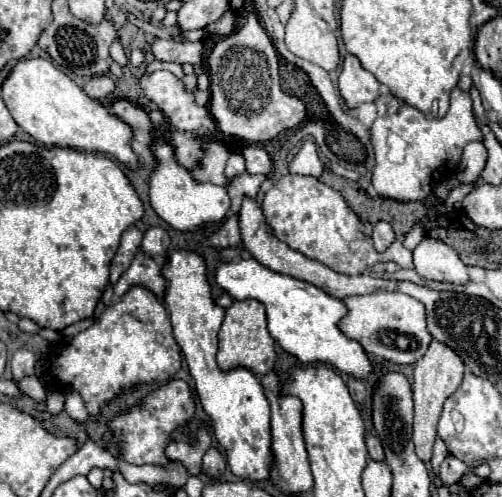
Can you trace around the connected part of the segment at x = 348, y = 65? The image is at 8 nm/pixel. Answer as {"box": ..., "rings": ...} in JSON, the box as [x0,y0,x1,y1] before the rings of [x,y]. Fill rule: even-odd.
{"box":[338,54,380,108],"rings":[[[348,54],[342,62],[342,72],[338,78],[340,94],[348,108],[358,106],[360,102],[372,102],[378,98],[380,82],[362,68],[360,60],[352,54]]]}

